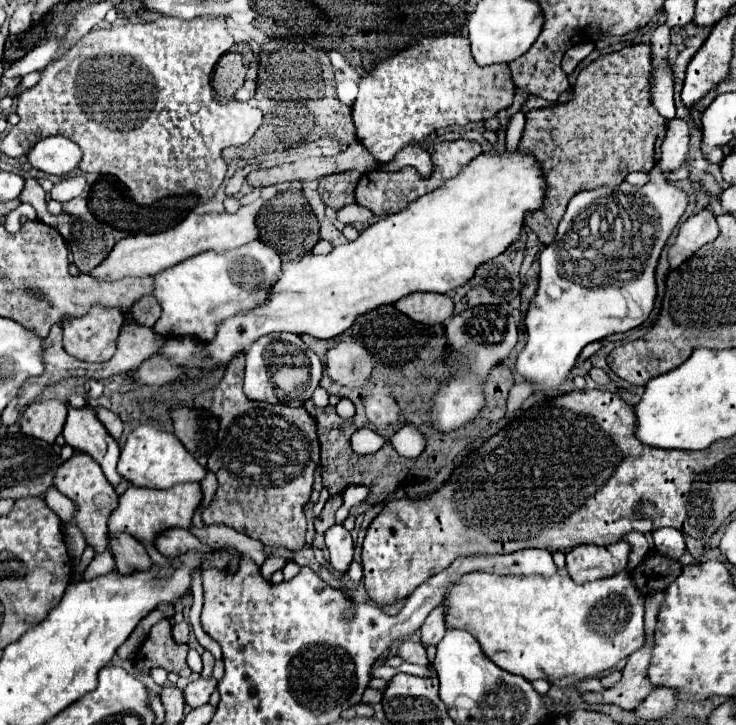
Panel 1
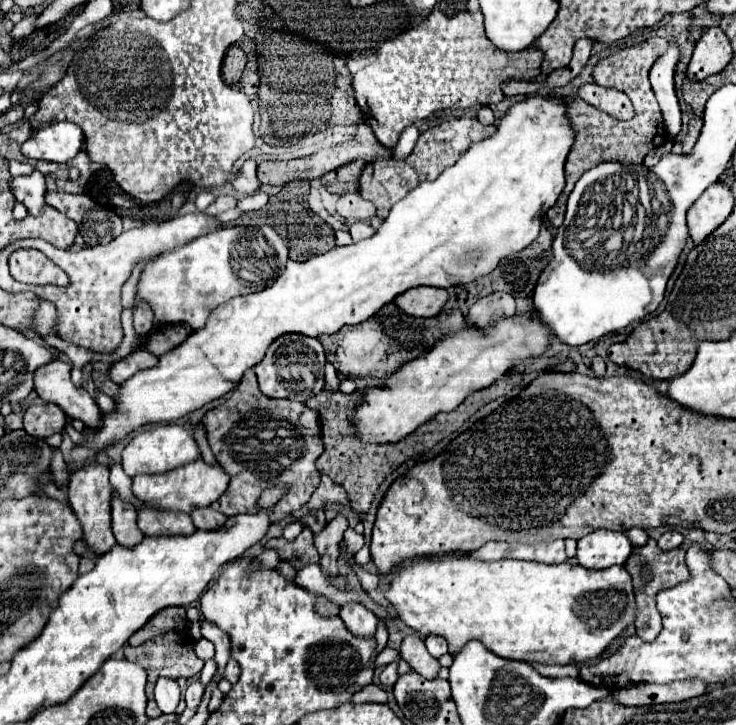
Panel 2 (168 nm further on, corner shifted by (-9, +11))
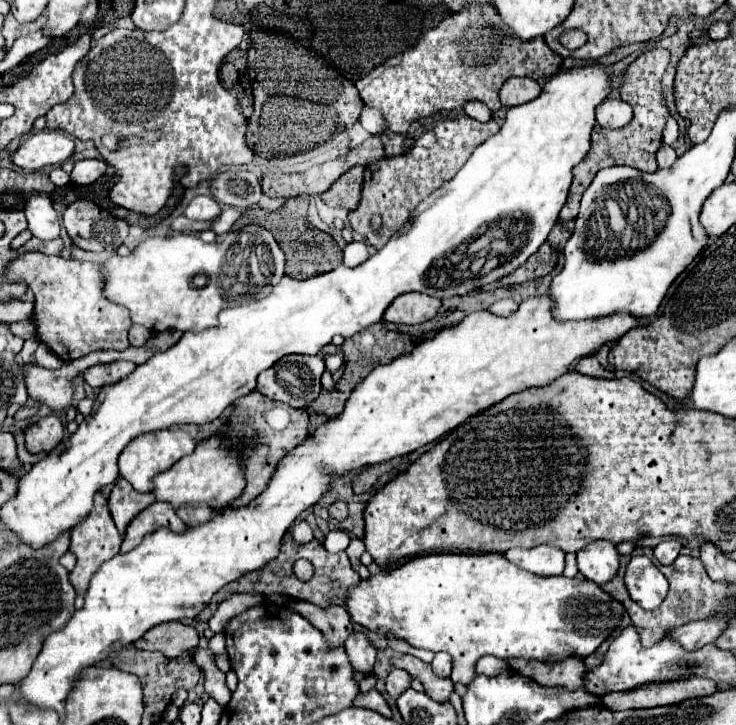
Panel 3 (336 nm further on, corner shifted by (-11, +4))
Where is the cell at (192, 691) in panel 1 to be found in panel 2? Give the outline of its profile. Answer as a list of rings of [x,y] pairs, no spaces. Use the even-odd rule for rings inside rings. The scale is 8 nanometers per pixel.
[[[194,679],[194,681],[186,687],[186,693],[184,693],[186,705],[188,705],[190,709],[196,709],[196,707],[200,705],[200,701],[202,701],[202,695],[204,695],[204,685],[202,685],[198,679]]]

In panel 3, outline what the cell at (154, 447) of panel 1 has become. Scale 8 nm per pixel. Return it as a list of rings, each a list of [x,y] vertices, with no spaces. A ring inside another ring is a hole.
[[[158,430],[158,432],[150,432],[150,434],[140,434],[120,454],[120,460],[118,460],[120,476],[126,478],[134,486],[134,490],[152,492],[154,490],[154,484],[152,484],[154,476],[168,470],[182,456],[192,454],[194,448],[196,448],[194,438],[184,430]]]

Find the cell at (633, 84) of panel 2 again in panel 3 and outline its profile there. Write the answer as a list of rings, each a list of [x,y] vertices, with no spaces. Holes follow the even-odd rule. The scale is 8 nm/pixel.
[[[656,48],[650,50],[646,54],[642,54],[634,64],[630,64],[628,74],[624,78],[624,84],[620,88],[622,100],[628,102],[634,110],[634,118],[630,124],[626,124],[622,130],[594,130],[592,132],[592,148],[586,154],[586,158],[574,168],[574,180],[570,186],[570,194],[566,200],[566,206],[560,212],[560,220],[568,222],[572,218],[578,216],[578,208],[580,208],[580,196],[584,194],[584,188],[594,180],[596,172],[608,166],[630,166],[636,168],[640,172],[656,172],[658,170],[658,162],[656,162],[656,152],[662,144],[662,132],[664,132],[664,124],[666,124],[666,116],[668,110],[662,104],[662,88],[660,88],[660,80],[662,74],[666,70],[670,62],[670,54],[664,48]]]

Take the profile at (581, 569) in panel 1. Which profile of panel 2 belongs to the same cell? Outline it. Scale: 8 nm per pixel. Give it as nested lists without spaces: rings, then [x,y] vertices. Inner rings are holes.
[[[598,529],[578,541],[576,559],[586,569],[606,569],[624,565],[632,553],[630,539],[622,531]]]

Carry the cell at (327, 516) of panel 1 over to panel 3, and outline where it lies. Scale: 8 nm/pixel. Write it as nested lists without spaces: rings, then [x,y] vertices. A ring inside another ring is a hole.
[[[292,602],[290,610],[300,612],[300,616],[304,616],[306,620],[310,620],[326,638],[328,648],[336,648],[342,646],[344,640],[350,636],[352,632],[352,622],[348,612],[342,606],[330,606],[330,608],[318,608],[314,604],[308,602]]]

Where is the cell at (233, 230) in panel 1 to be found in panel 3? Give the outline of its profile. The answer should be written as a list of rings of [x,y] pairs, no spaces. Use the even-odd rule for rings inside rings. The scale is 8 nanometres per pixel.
[[[30,252],[10,262],[6,268],[6,276],[10,280],[22,280],[34,290],[36,302],[34,302],[34,312],[32,312],[32,322],[36,324],[36,338],[44,346],[48,346],[48,350],[52,350],[60,360],[68,362],[68,360],[82,358],[96,350],[126,350],[130,346],[128,344],[128,330],[132,326],[130,312],[124,306],[118,306],[104,298],[104,292],[102,292],[104,280],[102,280],[100,264],[64,260],[60,256],[42,256],[42,254]]]

